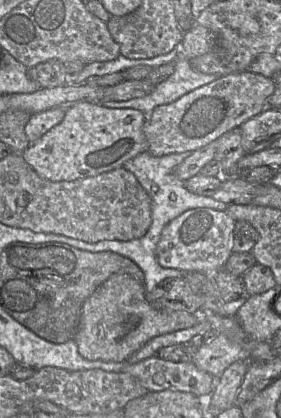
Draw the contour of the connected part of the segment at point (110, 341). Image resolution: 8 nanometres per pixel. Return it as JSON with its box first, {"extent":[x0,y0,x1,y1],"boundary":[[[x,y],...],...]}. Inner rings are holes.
{"extent":[74,273,197,362],"boundary":[[[116,273],[106,279],[83,303],[79,326],[74,337],[79,354],[86,360],[122,362],[156,336],[193,327],[197,314],[155,308],[146,298],[144,285],[129,274]]]}

